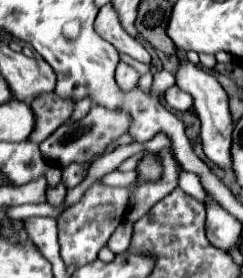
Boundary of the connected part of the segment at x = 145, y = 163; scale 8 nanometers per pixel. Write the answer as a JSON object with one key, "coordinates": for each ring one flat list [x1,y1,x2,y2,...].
{"coordinates":[[148,153,146,157,140,159,136,171,138,171,138,185,140,185,140,183,152,181,152,179,160,179,164,169,160,167,160,159,156,159,154,153]]}

